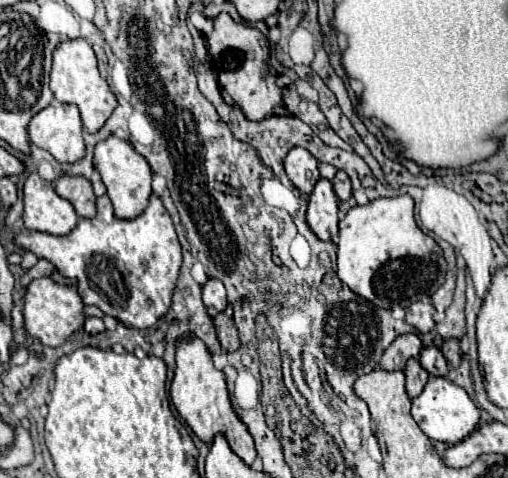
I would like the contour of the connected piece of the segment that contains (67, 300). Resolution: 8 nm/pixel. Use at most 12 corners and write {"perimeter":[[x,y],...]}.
{"perimeter":[[49,278],[23,292],[31,338],[63,344],[83,326],[83,300]]}

